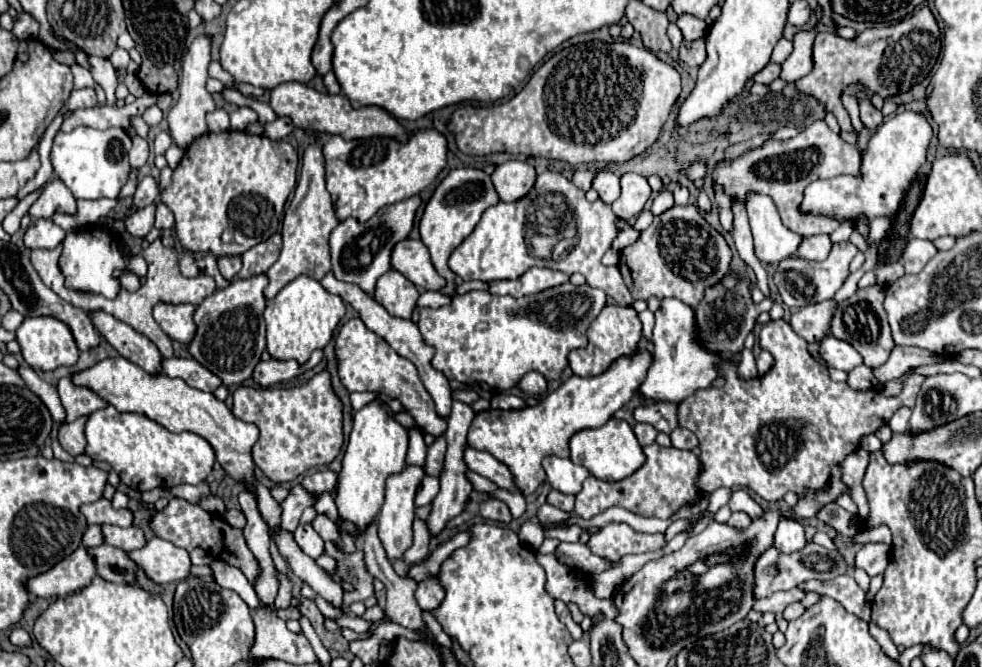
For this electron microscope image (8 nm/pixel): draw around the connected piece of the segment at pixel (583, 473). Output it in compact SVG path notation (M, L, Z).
M545 457L543 469L547 473L547 481L551 483L551 487L569 495L579 493L581 483L589 477L589 471L583 465L575 465L571 459L561 457Z

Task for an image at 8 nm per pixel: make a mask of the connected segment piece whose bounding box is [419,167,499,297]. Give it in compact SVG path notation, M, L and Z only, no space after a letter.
M473 167L453 169L437 185L435 193L431 195L431 199L425 205L425 213L419 223L419 233L421 233L421 241L427 245L427 249L431 253L431 263L433 263L435 271L447 281L439 293L449 295L449 297L455 293L455 275L453 275L453 271L449 271L449 265L447 265L449 255L475 229L483 211L487 207L495 205L497 201L499 201L499 195L495 193L489 175L485 175L481 169L473 169Z

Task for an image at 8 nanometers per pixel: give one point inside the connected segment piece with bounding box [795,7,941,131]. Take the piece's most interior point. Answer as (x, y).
(885, 62)

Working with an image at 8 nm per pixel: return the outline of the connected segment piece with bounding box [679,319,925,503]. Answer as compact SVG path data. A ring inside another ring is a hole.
M783 319L769 321L767 325L763 325L757 335L757 343L765 347L775 359L775 365L767 375L749 381L739 381L737 367L741 355L738 353L719 365L719 375L725 377L723 387L719 389L707 387L695 391L689 399L679 403L679 425L693 431L699 439L701 449L699 457L701 473L697 477L699 491L711 493L719 487L739 485L753 489L759 497L763 497L769 503L781 501L789 491L797 493L799 497L803 497L807 491L819 491L829 481L831 475L829 467L833 461L843 461L849 453L853 453L859 447L861 437L867 433L875 433L881 425L885 425L897 407L915 405L915 397L925 379L923 375L909 375L901 395L893 399L885 397L877 389L855 391L847 383L835 383L831 381L827 367L823 367L809 355L805 339L801 339Z

